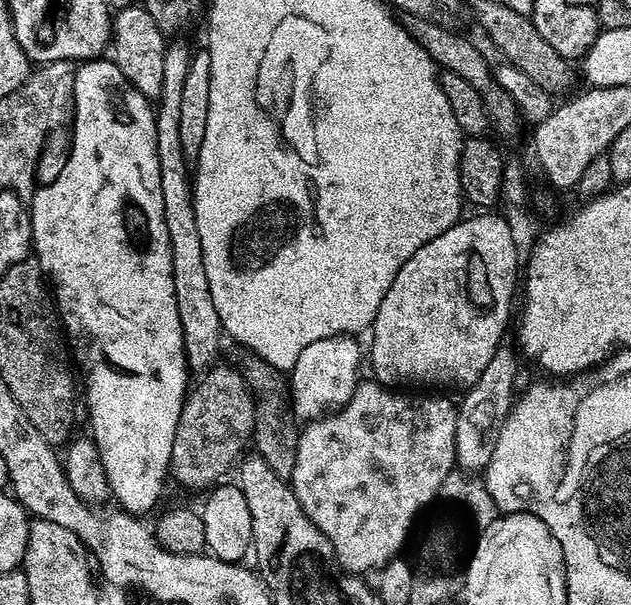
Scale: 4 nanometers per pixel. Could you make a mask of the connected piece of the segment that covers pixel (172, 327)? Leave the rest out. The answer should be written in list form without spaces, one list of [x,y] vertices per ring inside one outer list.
[[[89,60],[77,65],[70,103],[76,109],[76,119],[72,122],[72,151],[60,170],[60,175],[49,186],[41,185],[30,199],[32,216],[32,245],[35,261],[44,269],[47,281],[54,291],[54,301],[60,312],[60,321],[69,343],[76,342],[74,358],[84,369],[82,378],[82,398],[88,407],[87,425],[92,426],[90,437],[96,443],[102,466],[106,470],[106,480],[111,486],[111,497],[123,506],[140,506],[140,454],[160,454],[160,446],[172,446],[174,432],[172,422],[182,416],[184,400],[190,391],[190,371],[184,355],[182,340],[182,320],[178,320],[178,304],[174,300],[174,280],[172,279],[172,249],[166,236],[166,216],[162,216],[162,176],[158,176],[158,140],[156,139],[156,116],[149,99],[138,92],[122,76],[122,72],[111,60]]]

